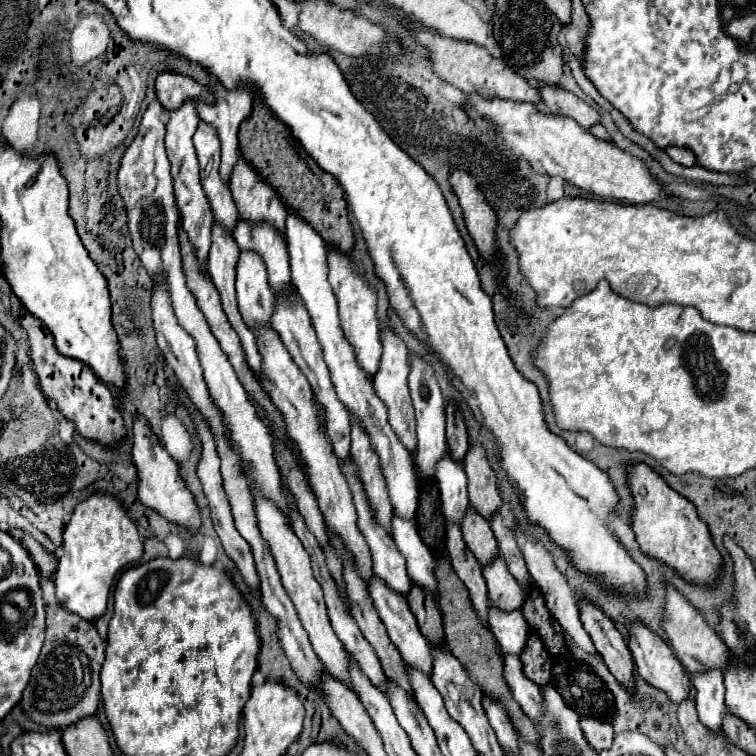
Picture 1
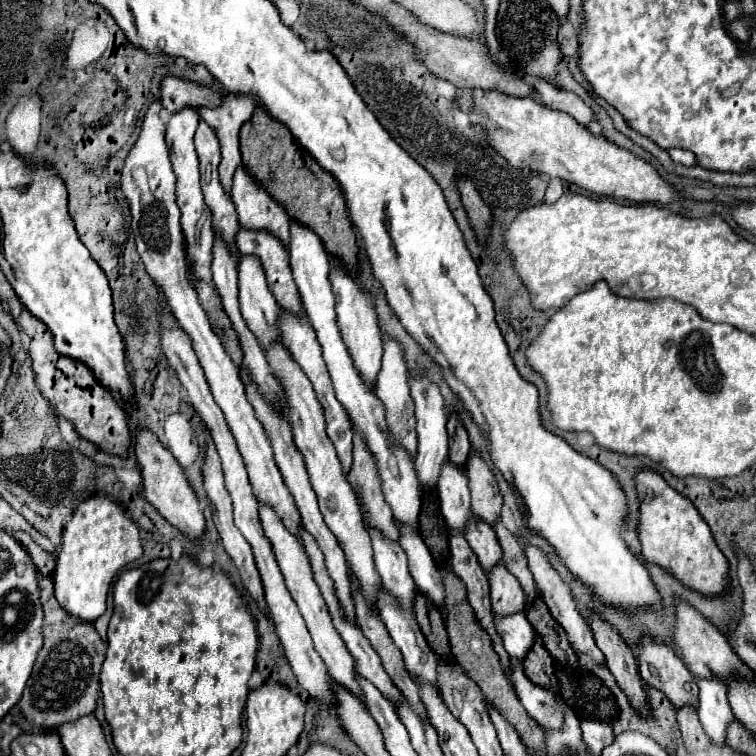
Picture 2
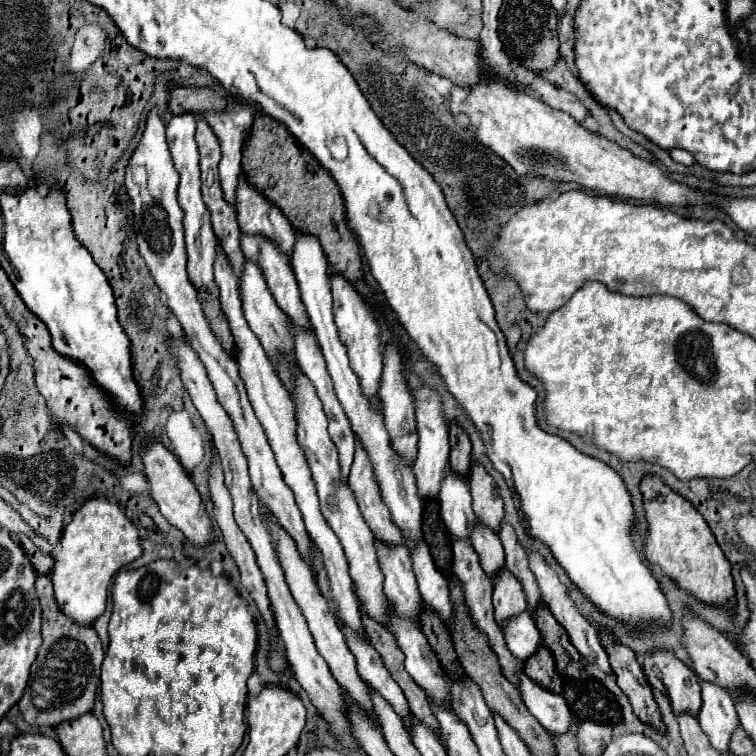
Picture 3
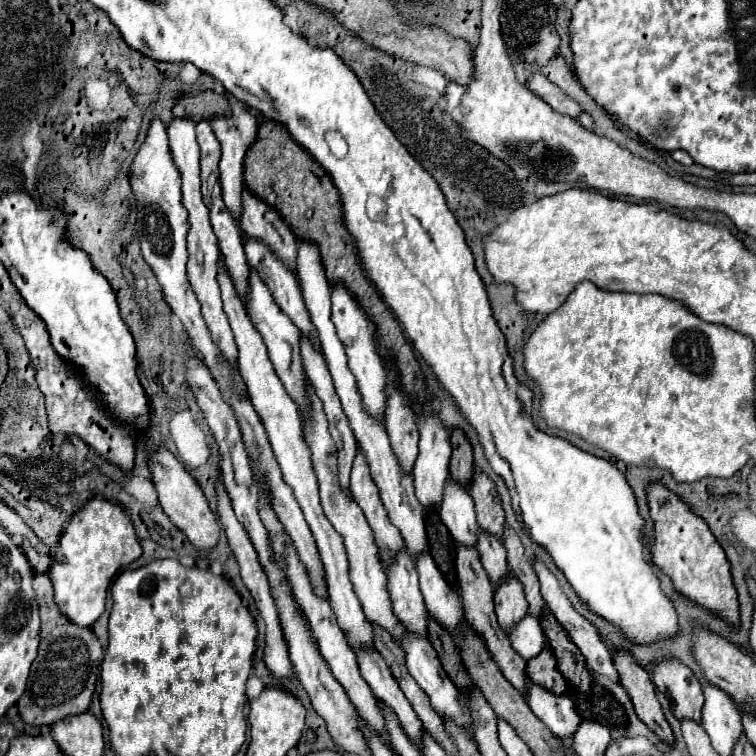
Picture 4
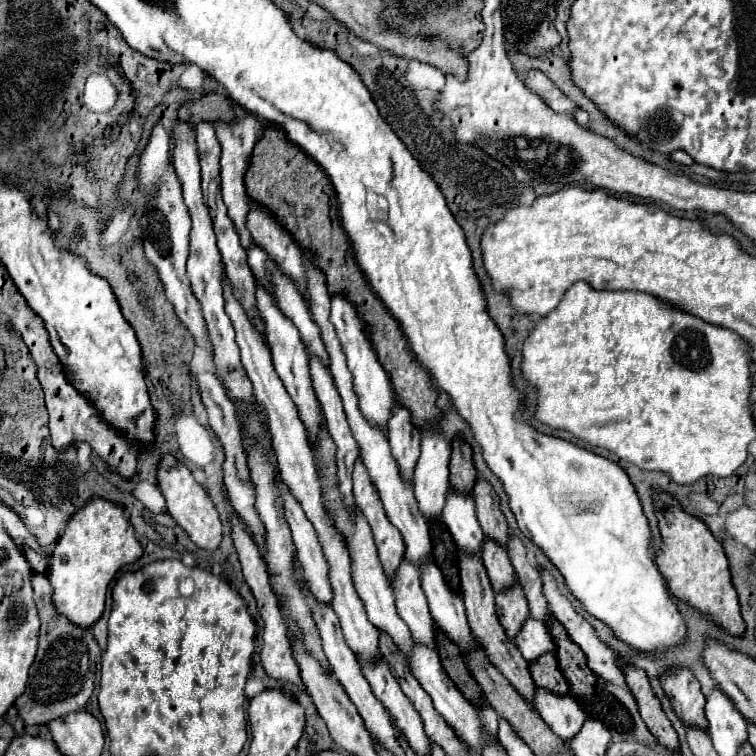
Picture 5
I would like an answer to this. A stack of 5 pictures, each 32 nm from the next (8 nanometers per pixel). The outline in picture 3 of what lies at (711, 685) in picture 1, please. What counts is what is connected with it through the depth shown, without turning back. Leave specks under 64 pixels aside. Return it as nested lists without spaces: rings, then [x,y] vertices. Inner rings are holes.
[[[700,682],[702,688],[702,708],[698,714],[702,730],[708,734],[712,746],[720,752],[728,750],[728,740],[734,728],[740,726],[730,692],[720,688],[720,684]]]

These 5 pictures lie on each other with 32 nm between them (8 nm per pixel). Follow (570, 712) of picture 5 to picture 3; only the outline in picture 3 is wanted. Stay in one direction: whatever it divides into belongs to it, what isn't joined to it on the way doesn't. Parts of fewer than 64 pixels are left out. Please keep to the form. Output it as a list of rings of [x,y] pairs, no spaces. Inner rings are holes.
[[[520,672],[520,684],[518,692],[524,700],[524,706],[528,712],[542,722],[544,728],[548,728],[552,734],[566,732],[570,726],[570,708],[566,700],[560,694],[552,694]]]

